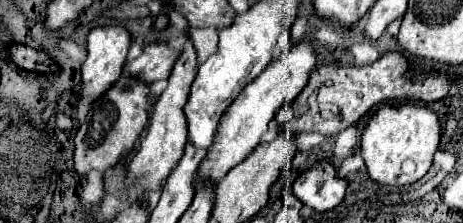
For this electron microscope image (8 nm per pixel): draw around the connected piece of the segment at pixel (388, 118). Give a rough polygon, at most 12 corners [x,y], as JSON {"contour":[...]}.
{"contour":[[417,103],[383,105],[363,129],[373,181],[429,171],[441,123]]}

